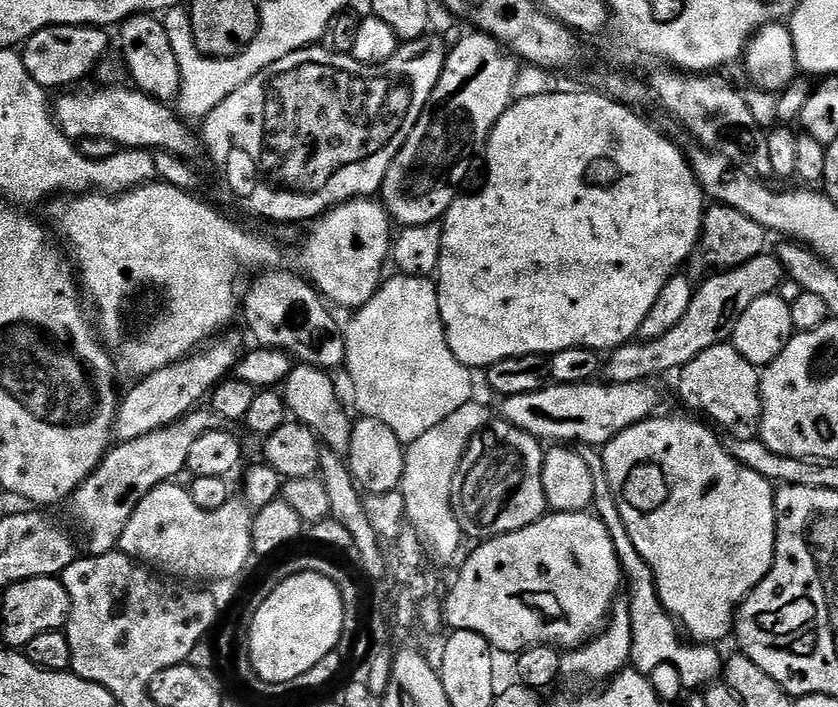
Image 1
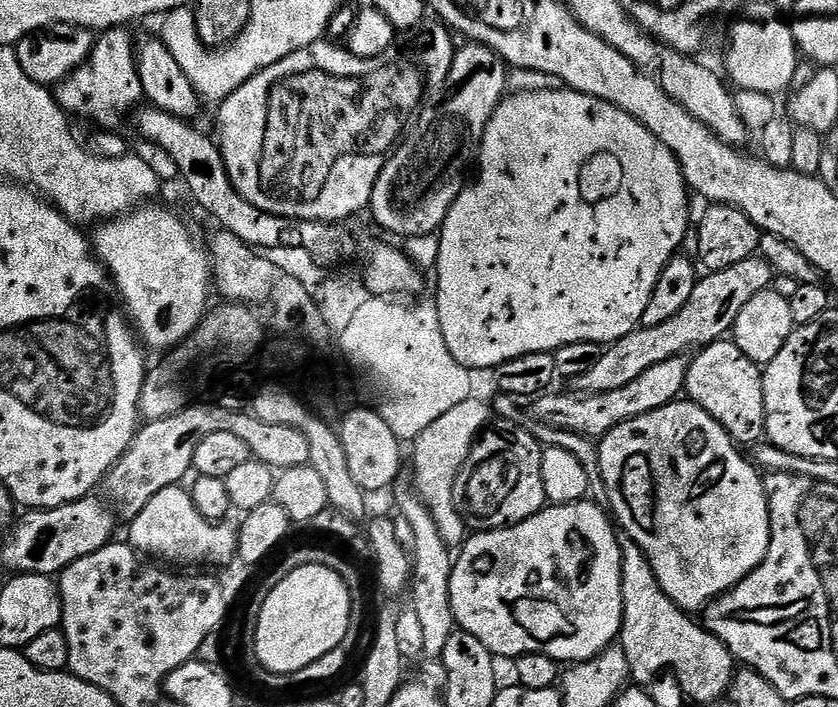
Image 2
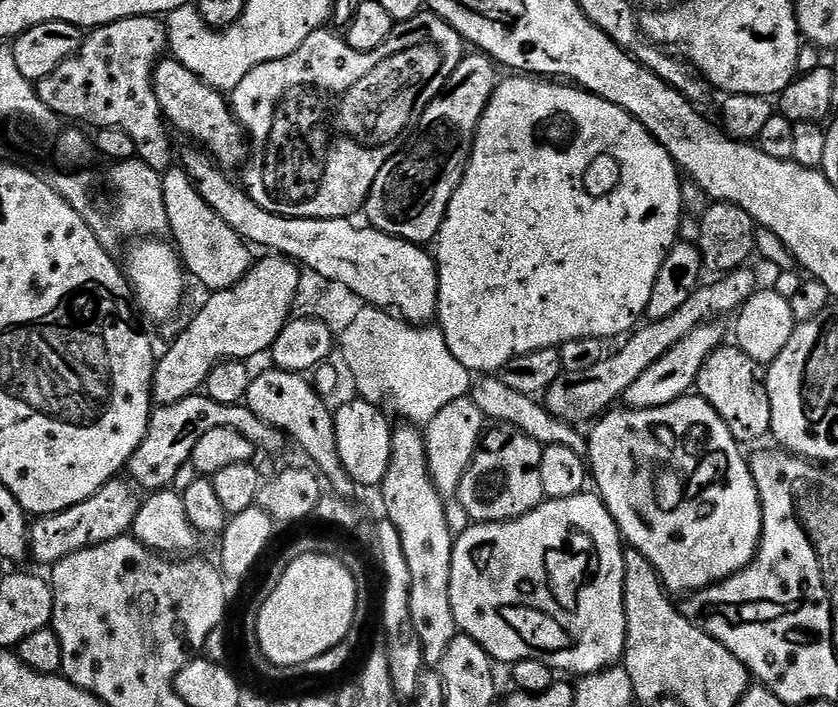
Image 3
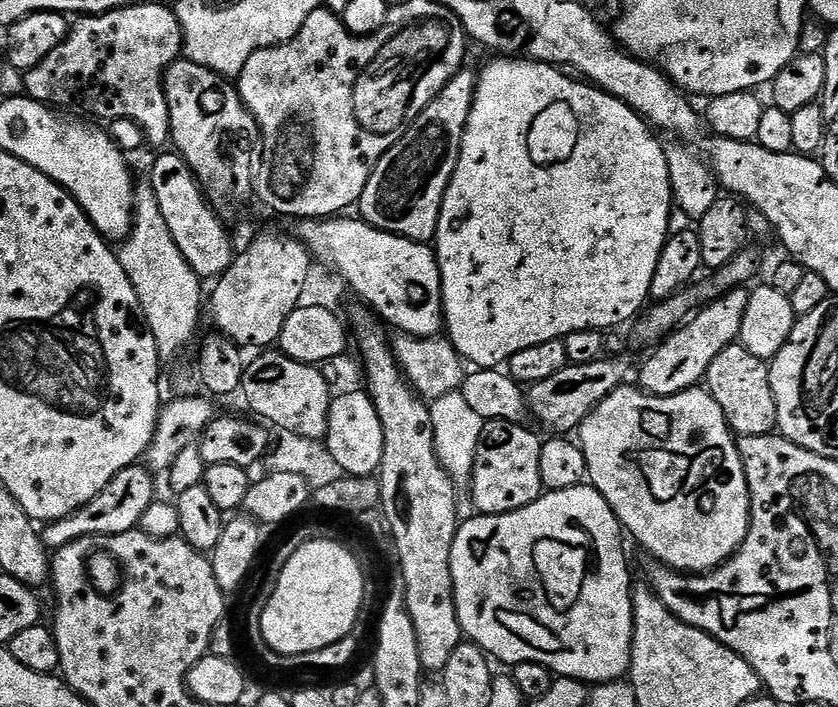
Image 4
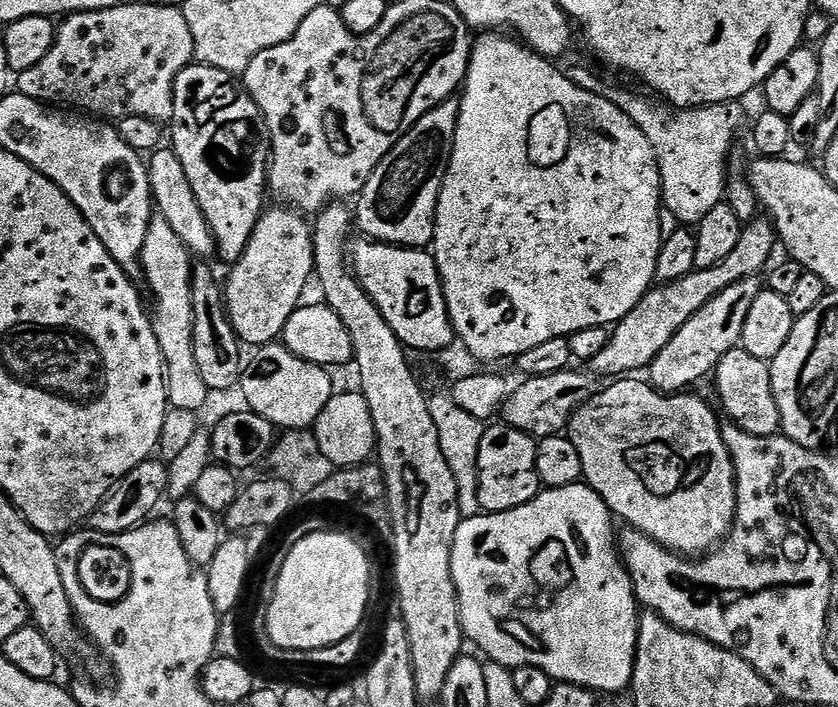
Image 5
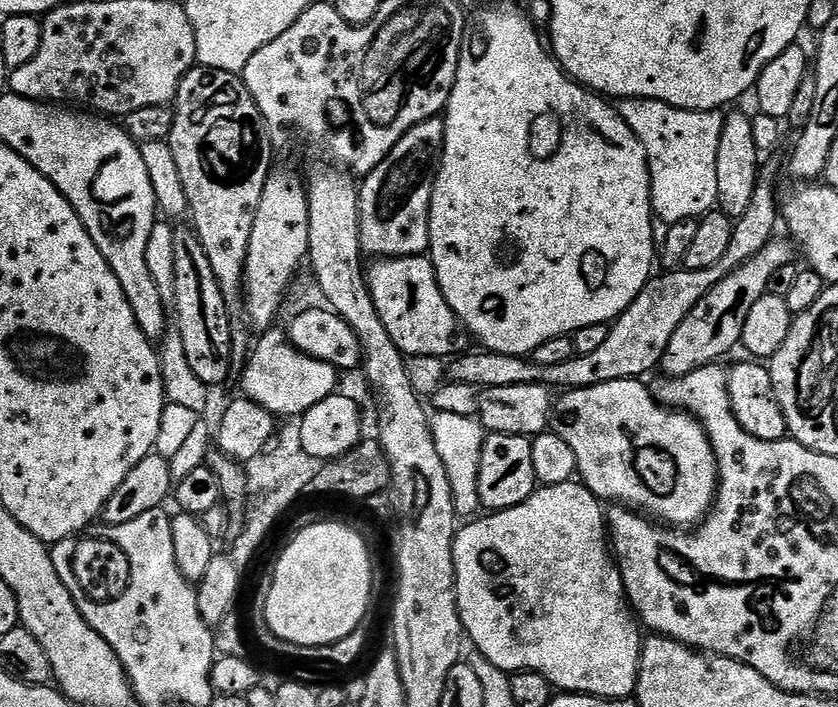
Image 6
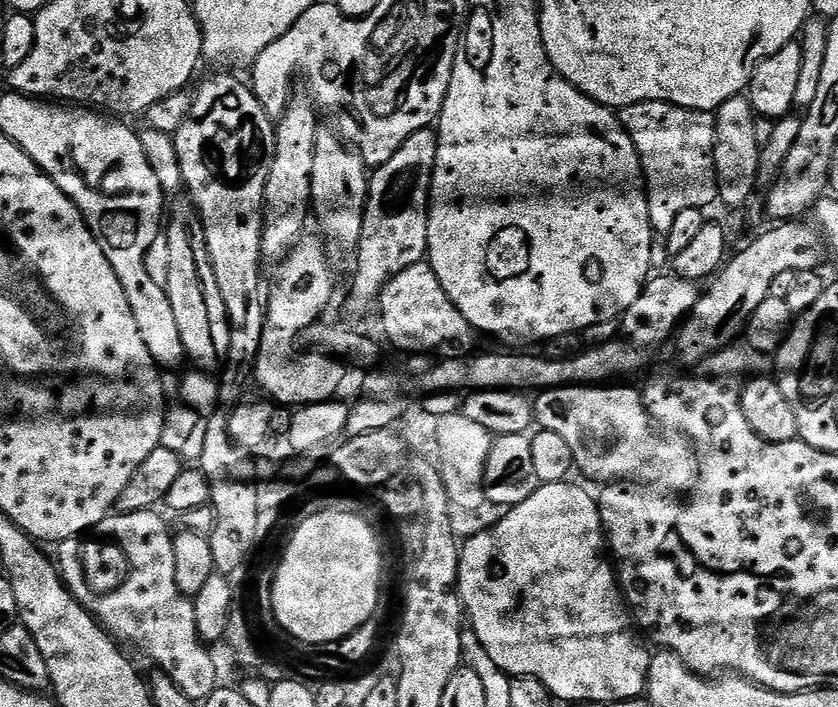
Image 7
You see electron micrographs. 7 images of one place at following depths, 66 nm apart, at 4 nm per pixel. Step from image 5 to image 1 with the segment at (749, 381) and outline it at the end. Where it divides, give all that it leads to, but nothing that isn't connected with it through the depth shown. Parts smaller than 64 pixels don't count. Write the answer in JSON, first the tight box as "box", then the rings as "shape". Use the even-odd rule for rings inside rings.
{"box":[679,343,762,440],"shape":[[[731,343],[715,344],[710,346],[710,350],[702,350],[698,358],[694,358],[689,364],[679,369],[680,376],[680,396],[684,399],[684,404],[693,413],[705,412],[717,429],[725,428],[727,434],[734,440],[755,440],[760,435],[760,419],[762,418],[762,398],[760,397],[760,377],[761,373],[738,350],[732,347]]]}

